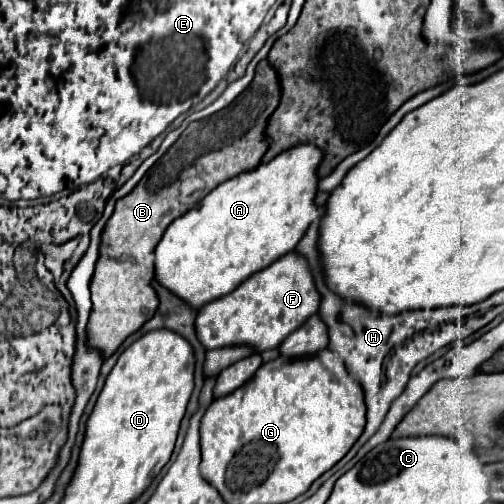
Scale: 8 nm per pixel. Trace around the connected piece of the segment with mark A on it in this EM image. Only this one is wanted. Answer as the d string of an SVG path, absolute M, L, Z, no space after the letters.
M301 144L289 152L281 152L267 164L259 164L251 172L243 172L243 176L235 176L219 184L195 208L179 216L167 228L155 250L157 280L193 308L201 308L203 304L233 292L251 274L267 268L273 264L273 260L279 260L283 254L295 250L297 242L313 222L315 194L319 184L317 168L321 160L323 150L315 148L315 144Z

